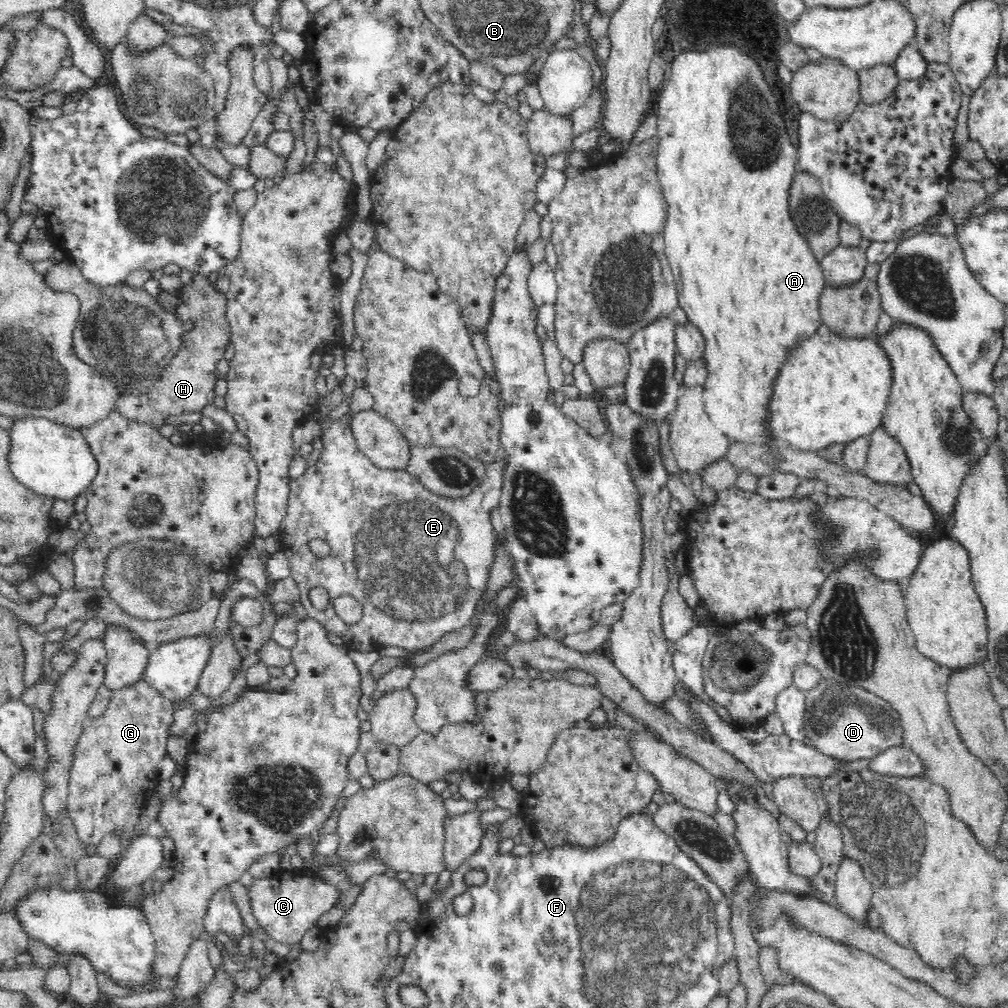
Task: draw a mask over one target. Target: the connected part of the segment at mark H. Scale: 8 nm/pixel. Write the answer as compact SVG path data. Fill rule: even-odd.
M193 276L193 282L184 286L178 297L176 311L180 319L190 328L184 346L170 364L163 369L162 376L150 392L138 395L122 394L114 410L121 416L160 427L168 415L196 413L213 403L215 398L216 364L222 358L231 336L227 320L223 315L225 295L214 288L208 279Z

